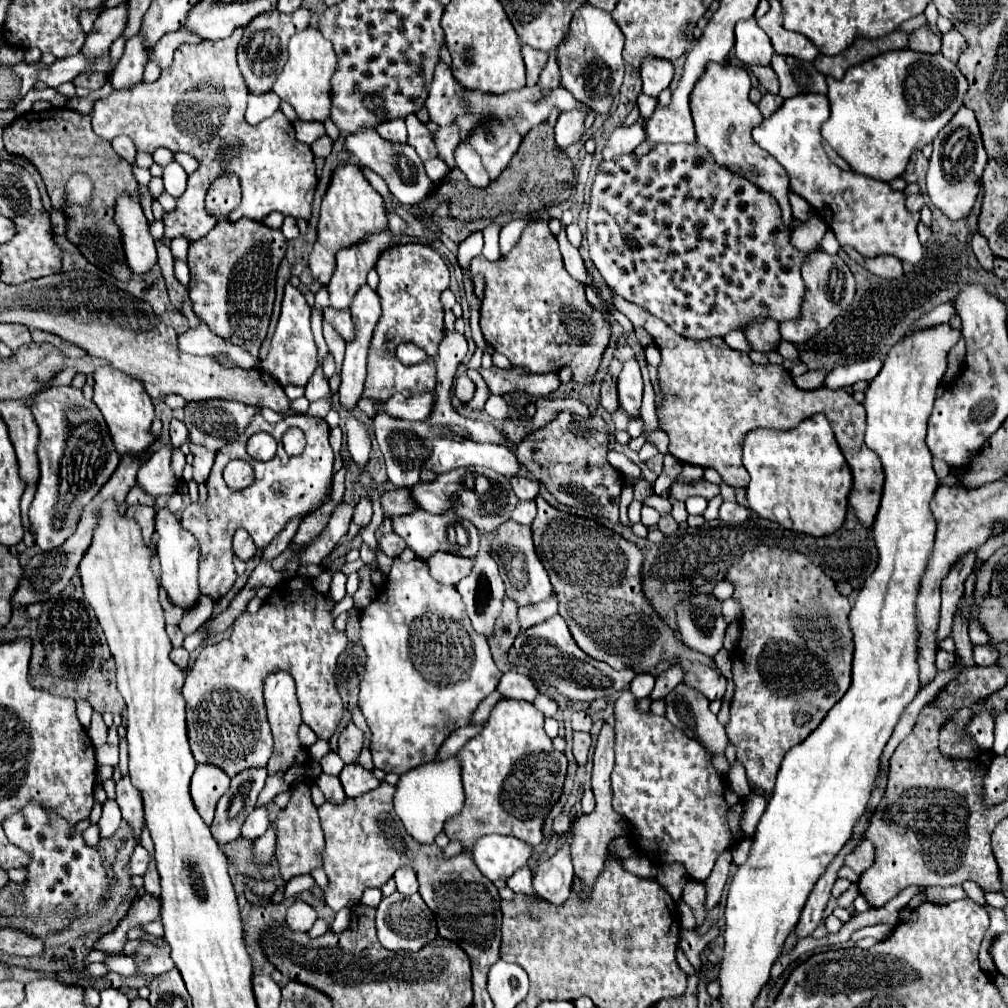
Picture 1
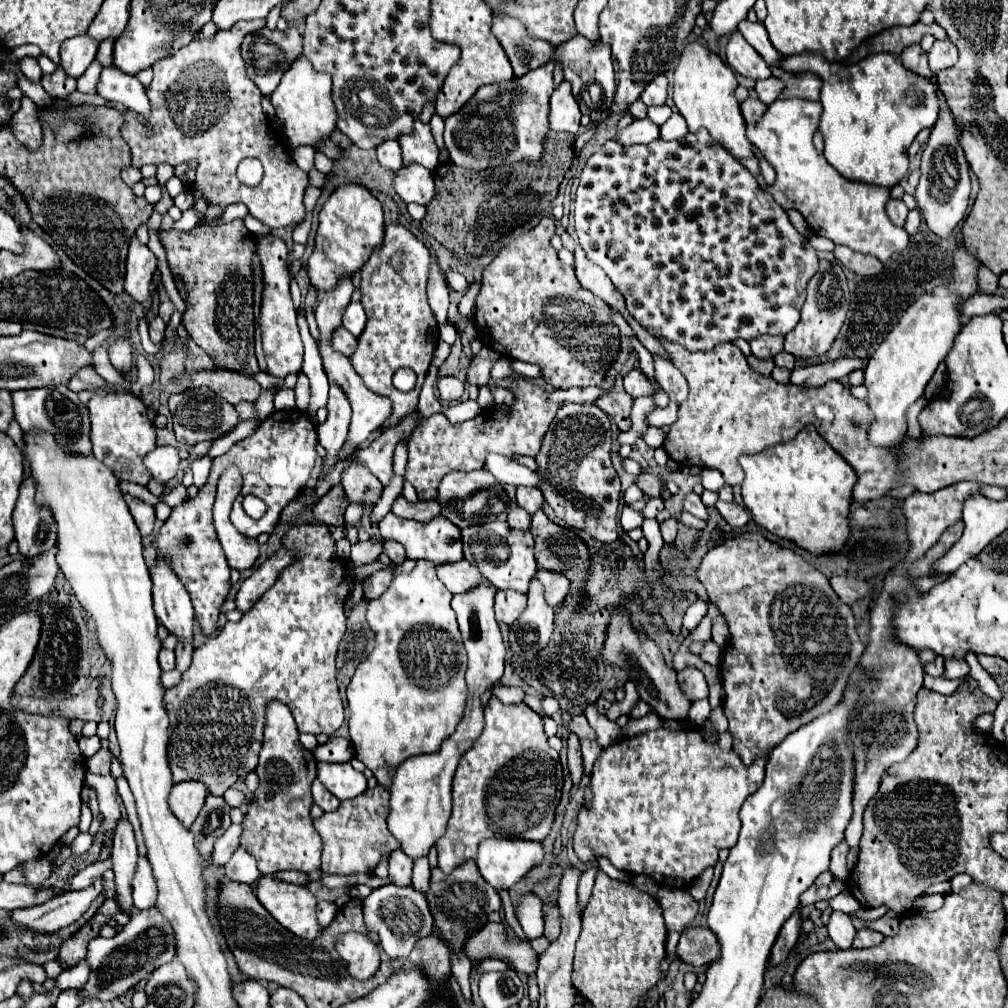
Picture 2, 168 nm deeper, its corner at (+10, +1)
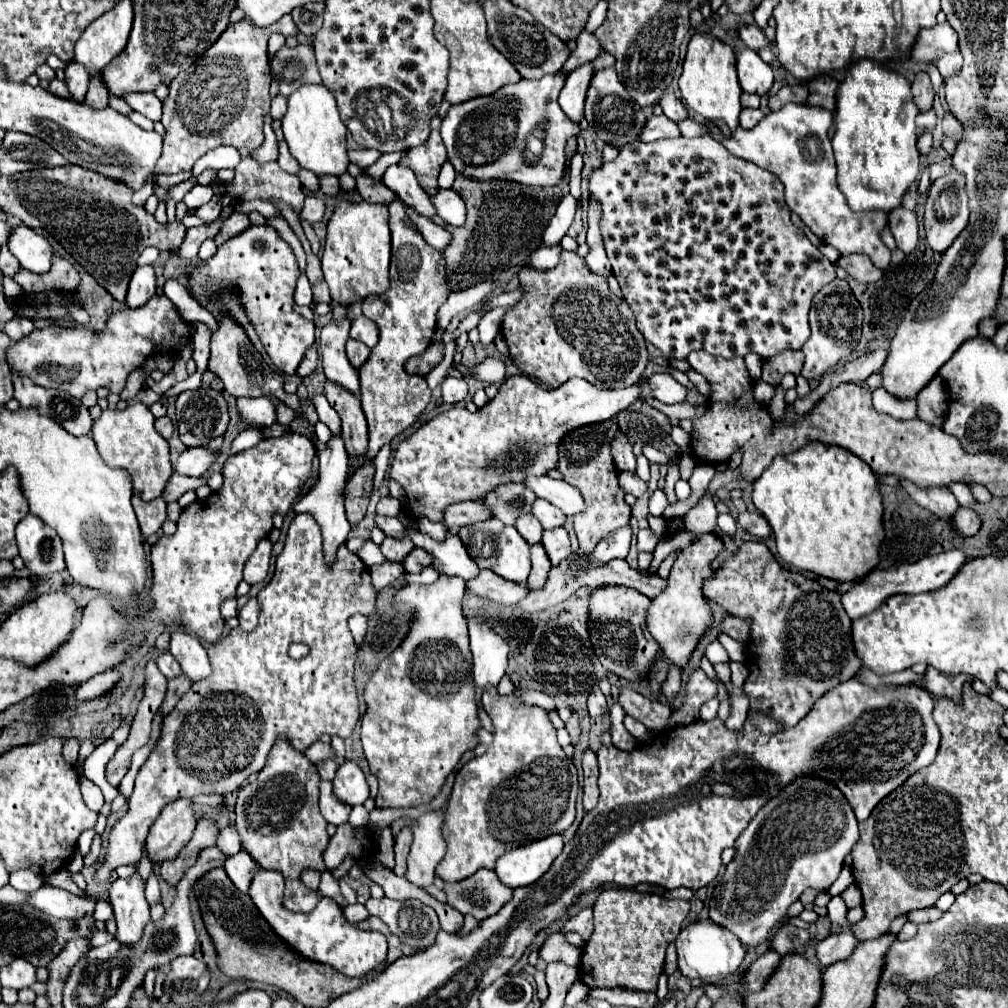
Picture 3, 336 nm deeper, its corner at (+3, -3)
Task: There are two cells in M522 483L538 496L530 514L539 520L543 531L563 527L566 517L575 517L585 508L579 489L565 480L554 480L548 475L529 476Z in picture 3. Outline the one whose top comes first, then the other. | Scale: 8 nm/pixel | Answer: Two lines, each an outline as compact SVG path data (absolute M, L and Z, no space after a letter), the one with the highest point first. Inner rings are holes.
M548 475L529 476L522 483L525 487L530 488L536 496L548 500L559 508L565 514L565 517L575 517L585 508L579 489L565 480L554 480L549 478Z
M539 497L535 499L530 514L533 514L539 520L543 531L563 527L566 519L565 514L559 508L548 502L548 500Z

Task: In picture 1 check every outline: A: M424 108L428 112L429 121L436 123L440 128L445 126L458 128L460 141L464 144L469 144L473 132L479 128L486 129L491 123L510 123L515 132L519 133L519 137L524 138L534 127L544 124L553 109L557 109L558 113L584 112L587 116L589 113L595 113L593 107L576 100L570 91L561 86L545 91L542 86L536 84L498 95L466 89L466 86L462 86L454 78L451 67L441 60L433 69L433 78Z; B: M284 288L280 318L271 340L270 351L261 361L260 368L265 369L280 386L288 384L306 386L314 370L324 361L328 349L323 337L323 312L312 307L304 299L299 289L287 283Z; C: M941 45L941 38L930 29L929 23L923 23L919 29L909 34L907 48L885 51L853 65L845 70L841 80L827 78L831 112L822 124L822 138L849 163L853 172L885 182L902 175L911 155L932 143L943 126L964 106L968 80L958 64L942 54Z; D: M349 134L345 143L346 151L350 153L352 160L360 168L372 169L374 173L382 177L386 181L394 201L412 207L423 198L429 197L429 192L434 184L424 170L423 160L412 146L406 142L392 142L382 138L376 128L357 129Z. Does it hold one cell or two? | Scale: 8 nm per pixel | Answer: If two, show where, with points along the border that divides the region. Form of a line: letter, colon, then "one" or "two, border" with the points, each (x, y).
A: one
B: two, border (311, 308), (310, 327), (317, 348), (318, 358), (321, 361)
C: two, border (907, 48), (922, 52), (940, 52)
D: one

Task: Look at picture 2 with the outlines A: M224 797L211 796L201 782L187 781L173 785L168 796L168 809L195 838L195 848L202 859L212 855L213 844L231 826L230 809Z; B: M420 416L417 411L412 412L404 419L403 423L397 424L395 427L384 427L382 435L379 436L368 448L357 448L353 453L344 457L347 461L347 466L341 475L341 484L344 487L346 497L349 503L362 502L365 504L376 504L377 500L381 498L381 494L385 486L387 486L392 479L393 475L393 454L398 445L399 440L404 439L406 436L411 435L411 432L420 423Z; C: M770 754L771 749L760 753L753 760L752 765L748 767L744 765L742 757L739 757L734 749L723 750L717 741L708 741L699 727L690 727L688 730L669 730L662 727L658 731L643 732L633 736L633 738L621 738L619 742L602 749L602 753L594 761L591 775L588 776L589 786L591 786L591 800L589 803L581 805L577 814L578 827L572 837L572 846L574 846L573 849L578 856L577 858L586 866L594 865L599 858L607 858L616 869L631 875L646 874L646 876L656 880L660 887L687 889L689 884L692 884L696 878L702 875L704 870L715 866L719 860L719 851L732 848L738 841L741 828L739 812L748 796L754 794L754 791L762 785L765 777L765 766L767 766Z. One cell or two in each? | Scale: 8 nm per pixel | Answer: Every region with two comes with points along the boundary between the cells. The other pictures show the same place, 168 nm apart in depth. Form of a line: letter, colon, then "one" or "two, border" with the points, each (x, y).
A: two, border (209, 795), (204, 799), (204, 803), (189, 829)
B: two, border (354, 452), (354, 457), (384, 486)
C: one

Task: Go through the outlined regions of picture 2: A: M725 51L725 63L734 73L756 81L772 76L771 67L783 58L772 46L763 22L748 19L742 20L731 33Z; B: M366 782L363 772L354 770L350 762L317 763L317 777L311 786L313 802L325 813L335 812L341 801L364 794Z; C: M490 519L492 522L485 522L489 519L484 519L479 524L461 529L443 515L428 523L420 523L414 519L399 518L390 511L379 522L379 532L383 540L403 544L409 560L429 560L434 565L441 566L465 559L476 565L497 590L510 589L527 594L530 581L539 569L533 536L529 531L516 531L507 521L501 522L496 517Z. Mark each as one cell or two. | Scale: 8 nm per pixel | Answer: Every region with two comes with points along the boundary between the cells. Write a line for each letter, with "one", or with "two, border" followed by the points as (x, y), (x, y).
A: two, border (738, 29), (738, 32), (745, 41), (770, 67)
B: two, border (318, 777), (323, 785), (340, 801)
C: two, border (461, 529), (460, 539), (463, 558)

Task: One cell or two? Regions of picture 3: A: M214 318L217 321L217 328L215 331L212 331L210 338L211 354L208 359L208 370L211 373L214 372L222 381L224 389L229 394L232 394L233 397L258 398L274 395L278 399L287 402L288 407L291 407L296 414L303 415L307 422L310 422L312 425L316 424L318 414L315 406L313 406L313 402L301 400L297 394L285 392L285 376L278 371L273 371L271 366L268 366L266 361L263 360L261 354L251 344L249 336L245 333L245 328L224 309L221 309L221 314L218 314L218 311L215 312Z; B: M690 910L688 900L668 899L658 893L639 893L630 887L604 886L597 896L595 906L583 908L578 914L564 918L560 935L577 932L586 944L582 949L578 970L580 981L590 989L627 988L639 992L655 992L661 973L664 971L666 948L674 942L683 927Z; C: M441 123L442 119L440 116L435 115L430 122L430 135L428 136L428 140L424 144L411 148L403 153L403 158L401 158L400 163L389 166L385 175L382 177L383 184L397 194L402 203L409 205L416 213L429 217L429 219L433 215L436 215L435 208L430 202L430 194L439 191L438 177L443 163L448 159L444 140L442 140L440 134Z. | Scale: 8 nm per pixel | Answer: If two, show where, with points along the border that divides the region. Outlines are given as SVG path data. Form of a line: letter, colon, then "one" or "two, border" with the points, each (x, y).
A: one
B: two, border (592, 908), (593, 929), (587, 941)
C: two, border (400, 163), (414, 173), (418, 183), (429, 194)

